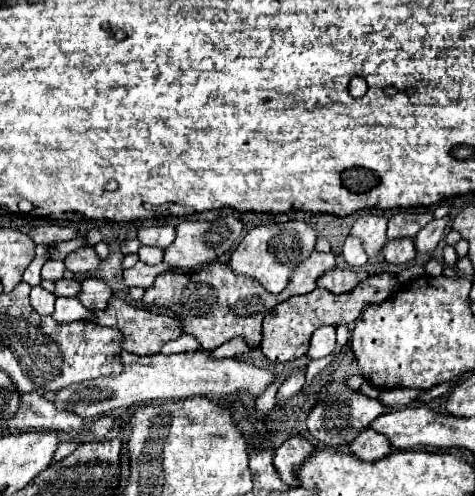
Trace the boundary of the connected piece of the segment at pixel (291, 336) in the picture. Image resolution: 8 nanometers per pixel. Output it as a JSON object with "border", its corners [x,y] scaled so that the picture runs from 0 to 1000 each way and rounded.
{"border":[[[808,548],[808,552],[779,556],[775,565],[766,565],[766,573],[754,573],[745,585],[724,589],[724,593],[699,593],[699,589],[686,589],[678,581],[665,581],[653,593],[615,597],[606,605],[589,609],[560,637],[556,665],[552,665],[547,706],[552,706],[552,714],[568,730],[611,730],[611,726],[623,726],[623,722],[632,722],[636,714],[648,710],[653,677],[657,677],[657,669],[665,661],[674,661],[674,657],[741,653],[758,637],[758,629],[762,629],[762,621],[771,613],[800,613],[800,609],[808,609],[842,577],[846,573],[838,569],[834,552]]]}

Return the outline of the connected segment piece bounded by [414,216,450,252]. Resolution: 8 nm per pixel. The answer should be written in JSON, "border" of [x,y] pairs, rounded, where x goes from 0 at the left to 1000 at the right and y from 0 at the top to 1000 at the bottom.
{"border":[[[935,435],[935,440],[926,440],[926,444],[901,448],[901,452],[880,468],[880,476],[876,476],[876,484],[872,484],[880,508],[909,508],[909,504],[922,496],[922,488],[931,484],[943,452],[947,452],[947,435]]]}

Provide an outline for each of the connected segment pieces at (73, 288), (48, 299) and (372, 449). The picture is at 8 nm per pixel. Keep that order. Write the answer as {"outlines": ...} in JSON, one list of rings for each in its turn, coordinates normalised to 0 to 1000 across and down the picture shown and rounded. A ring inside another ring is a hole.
{"outlines":[[[[131,560],[118,569],[118,585],[114,585],[118,597],[160,597],[164,589],[168,589],[168,565]]],[[[72,577],[63,589],[63,609],[67,609],[72,625],[84,633],[109,633],[114,629],[114,605],[118,605],[118,597],[109,589],[93,585],[88,577]]],[[[766,863],[737,891],[737,911],[762,927],[800,927],[825,911],[825,895],[813,887],[813,879],[787,871],[783,863]]]]}

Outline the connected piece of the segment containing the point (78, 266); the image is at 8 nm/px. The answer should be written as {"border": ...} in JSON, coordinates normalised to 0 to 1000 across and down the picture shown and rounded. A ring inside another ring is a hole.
{"border":[[[181,496],[181,500],[156,504],[152,512],[143,512],[135,528],[139,528],[139,540],[152,544],[156,552],[181,552],[181,548],[202,544],[215,524],[206,520],[206,512],[194,496]]]}

